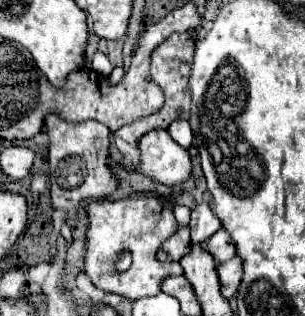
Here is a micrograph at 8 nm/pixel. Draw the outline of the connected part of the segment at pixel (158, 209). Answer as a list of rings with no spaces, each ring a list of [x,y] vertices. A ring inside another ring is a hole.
[[[136,196],[122,200],[94,200],[88,204],[88,232],[86,232],[86,254],[84,254],[84,272],[92,284],[102,292],[112,292],[128,300],[138,300],[146,296],[156,296],[160,284],[166,276],[182,274],[178,262],[162,264],[154,260],[160,242],[174,234],[178,222],[172,214],[174,202],[158,200],[154,196]],[[122,252],[130,252],[132,264],[128,270],[120,272],[116,268],[116,258]]]

